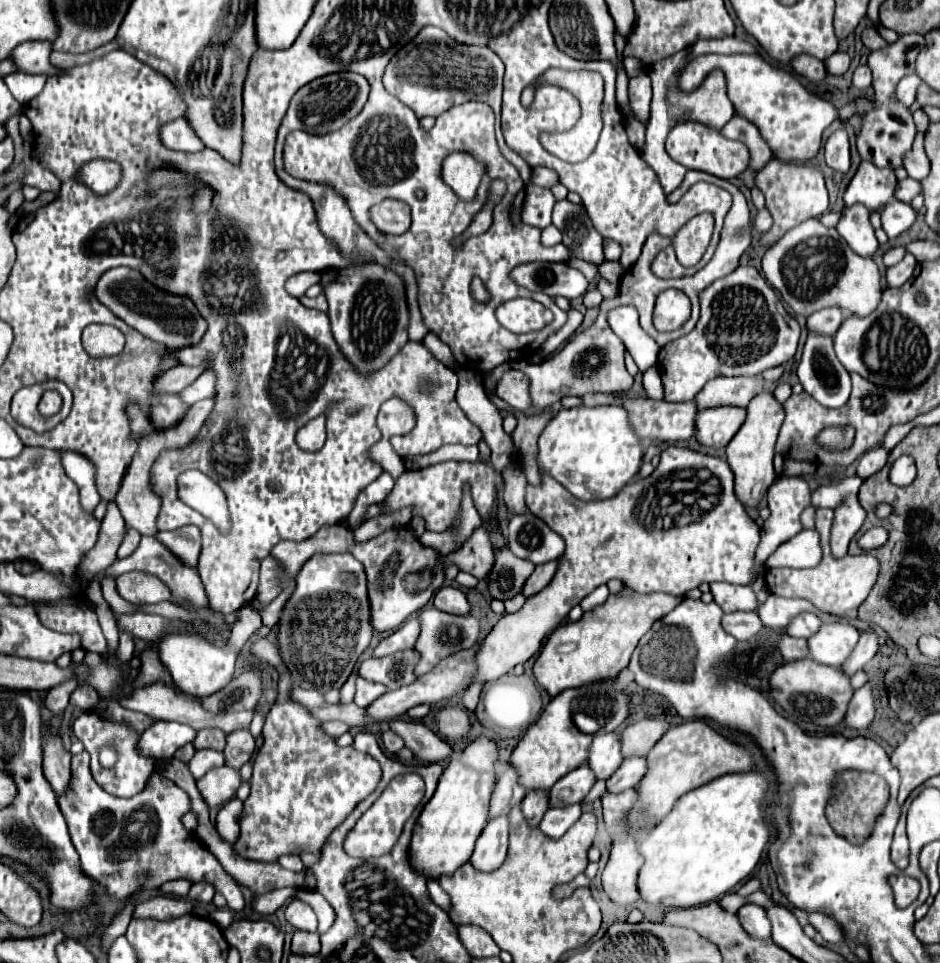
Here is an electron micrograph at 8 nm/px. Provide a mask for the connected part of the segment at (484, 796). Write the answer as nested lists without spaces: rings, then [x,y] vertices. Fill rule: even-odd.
[[[481,735],[463,749],[461,757],[457,755],[445,765],[437,791],[423,807],[411,841],[411,859],[415,859],[415,867],[419,867],[427,877],[437,879],[443,873],[455,873],[457,867],[471,859],[475,841],[487,825],[491,793],[497,783],[497,759],[497,741]]]

